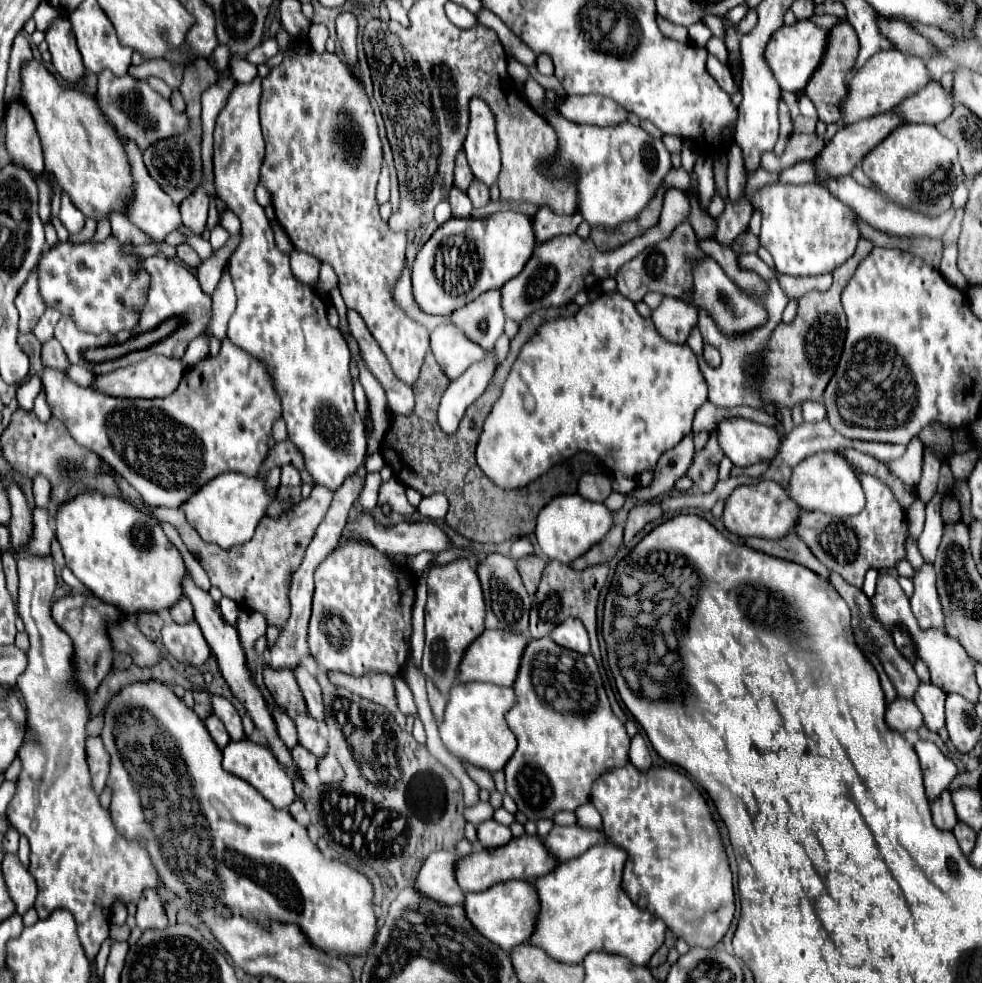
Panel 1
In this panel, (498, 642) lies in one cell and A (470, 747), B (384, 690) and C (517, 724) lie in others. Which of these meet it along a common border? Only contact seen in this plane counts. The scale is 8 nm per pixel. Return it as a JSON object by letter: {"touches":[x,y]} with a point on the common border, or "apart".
{"A":{"touches":[486,682]},"B":"apart","C":{"touches":[520,663]}}

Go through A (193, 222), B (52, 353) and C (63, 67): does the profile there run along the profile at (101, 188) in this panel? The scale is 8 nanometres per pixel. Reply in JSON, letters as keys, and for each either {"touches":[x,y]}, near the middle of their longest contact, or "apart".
{"A":"apart","B":"apart","C":{"touches":[58,78]}}

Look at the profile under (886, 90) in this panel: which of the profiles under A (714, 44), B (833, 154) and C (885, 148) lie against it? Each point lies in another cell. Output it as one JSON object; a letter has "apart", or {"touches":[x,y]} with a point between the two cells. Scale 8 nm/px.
{"A":"apart","B":{"touches":[867,118]},"C":"apart"}

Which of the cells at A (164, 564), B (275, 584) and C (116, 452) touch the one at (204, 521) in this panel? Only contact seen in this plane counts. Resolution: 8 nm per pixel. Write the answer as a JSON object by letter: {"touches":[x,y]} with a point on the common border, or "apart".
{"A":"apart","B":{"touches":[215,543]},"C":{"touches":[216,476]}}

